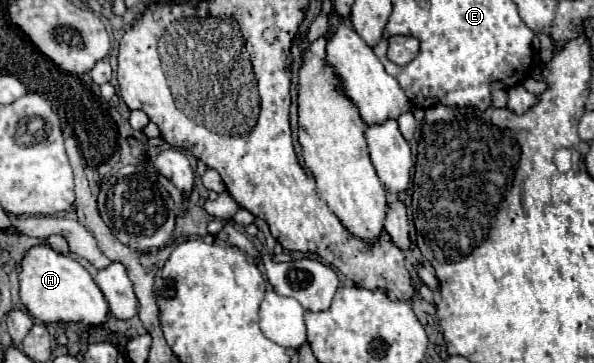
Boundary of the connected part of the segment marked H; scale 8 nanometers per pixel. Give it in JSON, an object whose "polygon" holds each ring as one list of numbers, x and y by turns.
{"polygon":[[40,244,40,246,32,246,24,254,18,266,20,266,20,298,24,306,30,310,30,314,40,322,84,322,84,324,98,326,106,320,108,302,104,300,104,294,100,292,100,288,94,284,90,272,74,256,60,254,54,248]]}

